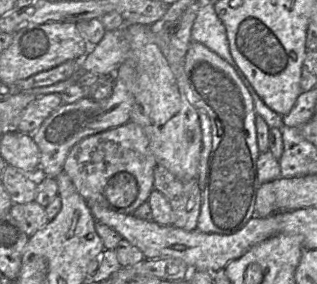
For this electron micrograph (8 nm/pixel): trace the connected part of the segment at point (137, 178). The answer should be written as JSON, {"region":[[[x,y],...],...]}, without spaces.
{"region":[[[128,122],[88,136],[75,144],[66,157],[63,171],[87,203],[96,203],[117,213],[133,214],[148,201],[154,189],[156,166],[143,129],[134,122]]]}

